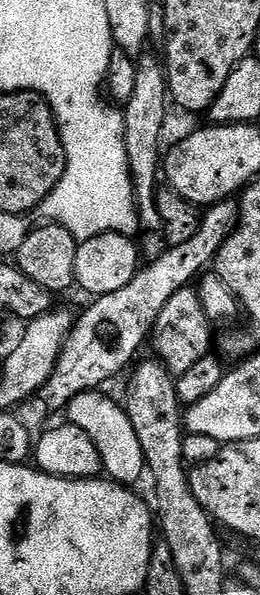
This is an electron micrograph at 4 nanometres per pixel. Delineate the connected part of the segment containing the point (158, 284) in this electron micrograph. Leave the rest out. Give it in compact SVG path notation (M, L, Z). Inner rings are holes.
M225 201L209 206L203 212L200 230L194 233L194 237L190 237L190 241L182 241L182 245L173 247L165 246L164 252L153 263L148 264L147 262L136 272L134 281L130 281L130 285L126 285L126 289L118 289L114 293L106 293L93 298L89 302L92 304L81 315L75 316L72 332L69 333L62 353L54 365L54 373L40 391L39 398L44 399L45 405L52 411L63 412L71 399L78 397L78 393L103 388L103 383L110 382L115 375L122 374L121 376L123 376L137 362L136 354L139 353L140 346L143 343L145 346L146 340L151 336L152 327L158 321L158 313L162 313L162 309L166 309L166 301L170 301L170 297L174 297L174 293L178 293L182 288L193 286L199 280L202 272L213 266L217 253L222 249L224 242L232 236L237 222L238 207L235 202Z

